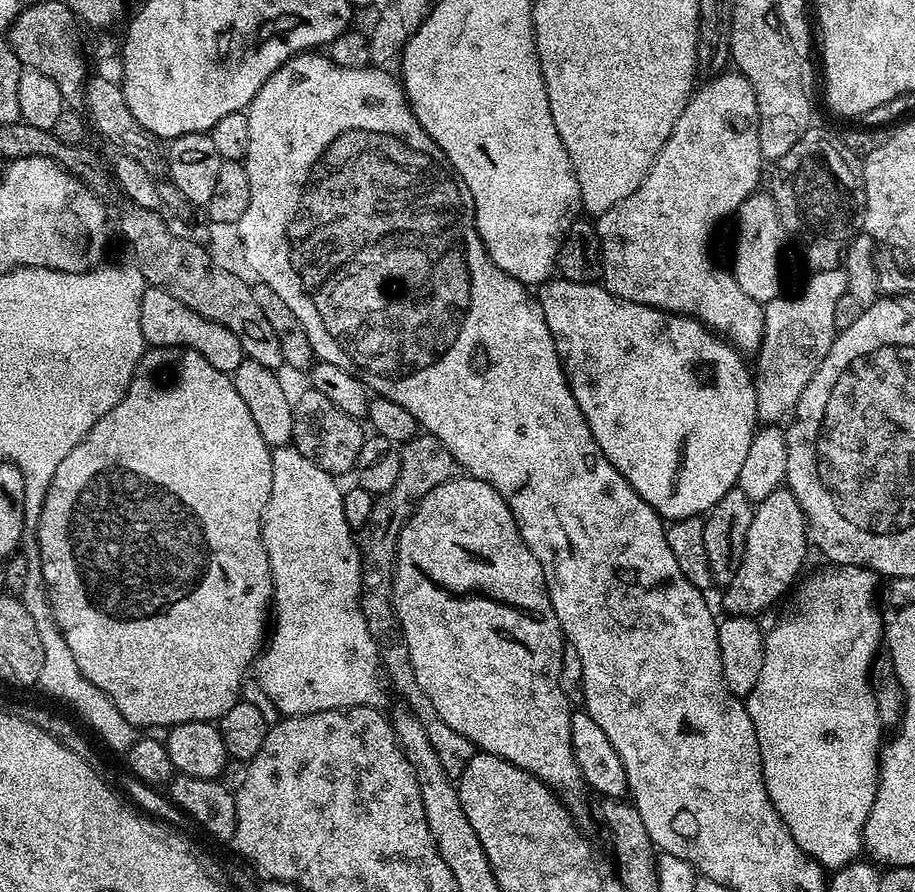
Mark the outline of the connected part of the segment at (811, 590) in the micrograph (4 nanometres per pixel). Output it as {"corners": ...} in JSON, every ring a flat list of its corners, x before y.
{"corners":[[853,564,828,566,825,569,825,572,814,573,804,585,801,583,795,589,795,592,797,591,796,612,782,617,772,629,767,629,764,637,761,674,758,676,757,685,746,697,746,707,750,714,750,722,754,722,754,734,758,734,764,785,768,791,768,797,772,800,772,805,778,810,779,816,786,822,792,837,798,842,799,848,807,853,809,859,815,860,825,869,835,870,853,863,859,857,857,855,861,855,864,823,870,814,870,806,874,806,876,788,880,785,880,750,882,747,880,732,882,733,882,725,878,718,878,706,874,702,870,673,872,662,882,648,882,637,886,632,886,624,883,619,880,621,880,612,876,609,876,600,878,604,877,573,871,572,869,568,859,568]]}

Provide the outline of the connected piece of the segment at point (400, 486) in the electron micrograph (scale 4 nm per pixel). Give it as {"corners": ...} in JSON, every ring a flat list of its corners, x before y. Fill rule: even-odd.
{"corners":[[418,434,413,440,404,441,399,445,399,449,398,482,394,482,390,490,376,497,374,510,370,510,370,522,366,522,366,526,358,532,360,561,362,562,360,605,366,618,366,630,370,630,370,638,374,638,380,651,383,671,385,673,404,672,404,677,397,682,396,688,400,691,401,698,408,703,405,704,407,711,419,718,427,737,430,738,431,745,434,746,435,753,438,754,439,761,442,762,445,774,451,778,458,778,462,770,466,770,470,758,476,755,478,749,469,740,462,738,462,734,450,730,450,726,446,726,442,718,438,718,422,686,418,686,418,682,408,675,412,671,412,664,408,661,410,650,404,641,396,611,392,608,392,575,396,573,396,540,408,519,412,517,412,512,422,502,422,498,426,498,430,490,434,490,434,486,442,486,442,482,455,480,461,475,462,469,454,458,454,454,446,450,446,446,437,436]]}

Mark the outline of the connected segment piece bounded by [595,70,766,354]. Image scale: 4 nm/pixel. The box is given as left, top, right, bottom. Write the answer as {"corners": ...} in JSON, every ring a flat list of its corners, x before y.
{"corners":[[725,70,718,76,705,79,693,91,688,100,686,110,682,110,682,114,678,118,678,122,674,126,666,146,662,146,658,158,650,166,642,186,638,186,638,190,634,190,634,194,630,194,630,198,618,202,618,206,614,206,595,221,596,232,600,235,600,249,602,250,602,287,607,292,623,300,661,308,664,312,676,312,679,316,692,316,712,329,713,332,719,334,728,343,734,345,741,354,755,354,760,351,760,343,764,337,764,309,761,304,754,302,754,298,750,298,750,294,742,294,738,282,734,282,731,271,727,267,715,268,712,265,712,235,715,234,716,227,727,216,729,219,739,210,747,196,751,196,753,192,761,187,760,171,766,167,766,161,762,153,760,153,760,143,758,142,759,121,758,102,754,98,754,90,743,74,735,70]]}

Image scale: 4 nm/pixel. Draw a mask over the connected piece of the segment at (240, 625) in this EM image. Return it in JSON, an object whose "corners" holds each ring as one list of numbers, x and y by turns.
{"corners":[[149,347,137,362,136,375,129,384,128,392,74,446,70,454,66,454,55,470,42,506,40,527,36,530,42,577,53,618,65,636,70,653,74,654,78,670,109,696,126,722,133,724,137,730,146,730,150,726,170,729,176,724,199,720,216,722,241,699,242,685,246,680,244,671,253,667,265,643,266,621,272,604,272,571,262,538,262,514,270,498,271,485,272,449,262,434,258,434,254,417,238,395,231,375,214,370,202,354,189,348]]}

